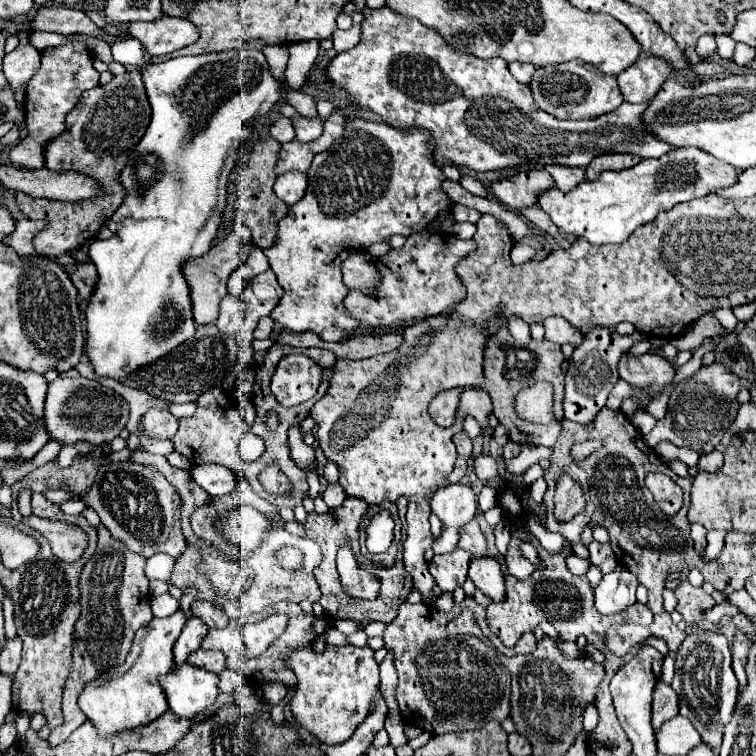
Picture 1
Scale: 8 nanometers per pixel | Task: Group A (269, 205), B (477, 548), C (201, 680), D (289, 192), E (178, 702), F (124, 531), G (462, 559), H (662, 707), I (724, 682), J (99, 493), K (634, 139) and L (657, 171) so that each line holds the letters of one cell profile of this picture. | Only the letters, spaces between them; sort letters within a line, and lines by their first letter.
A
B
C E
D
F J
G
H
I
K
L

